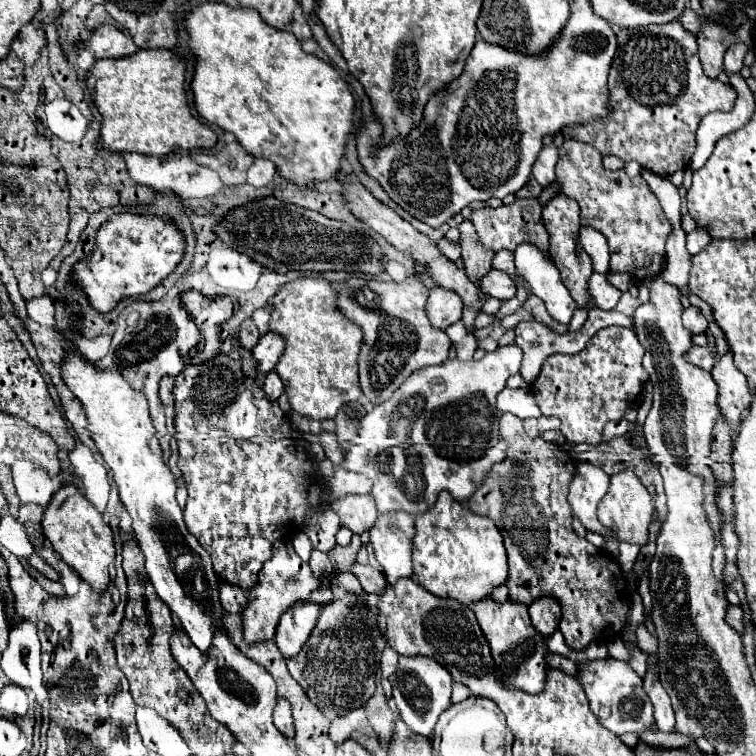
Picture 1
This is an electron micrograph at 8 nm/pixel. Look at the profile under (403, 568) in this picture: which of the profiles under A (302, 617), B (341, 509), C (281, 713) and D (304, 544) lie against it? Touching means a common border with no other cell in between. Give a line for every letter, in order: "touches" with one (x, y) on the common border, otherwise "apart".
A: apart
B: touches (374, 521)
C: apart
D: apart

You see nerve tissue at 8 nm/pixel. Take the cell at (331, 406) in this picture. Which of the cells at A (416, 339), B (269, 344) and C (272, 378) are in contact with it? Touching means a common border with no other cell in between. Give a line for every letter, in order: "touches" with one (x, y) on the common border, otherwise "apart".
A: touches (361, 340)
B: touches (284, 346)
C: touches (281, 380)

